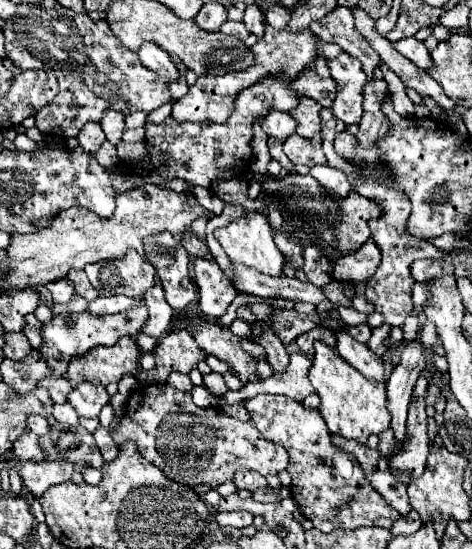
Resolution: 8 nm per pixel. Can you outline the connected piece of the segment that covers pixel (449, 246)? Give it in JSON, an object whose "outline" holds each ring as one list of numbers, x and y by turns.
{"outline":[[446,233,436,239,428,239,427,242,436,245,436,247,444,251,449,252,456,246,456,237,452,233]]}

